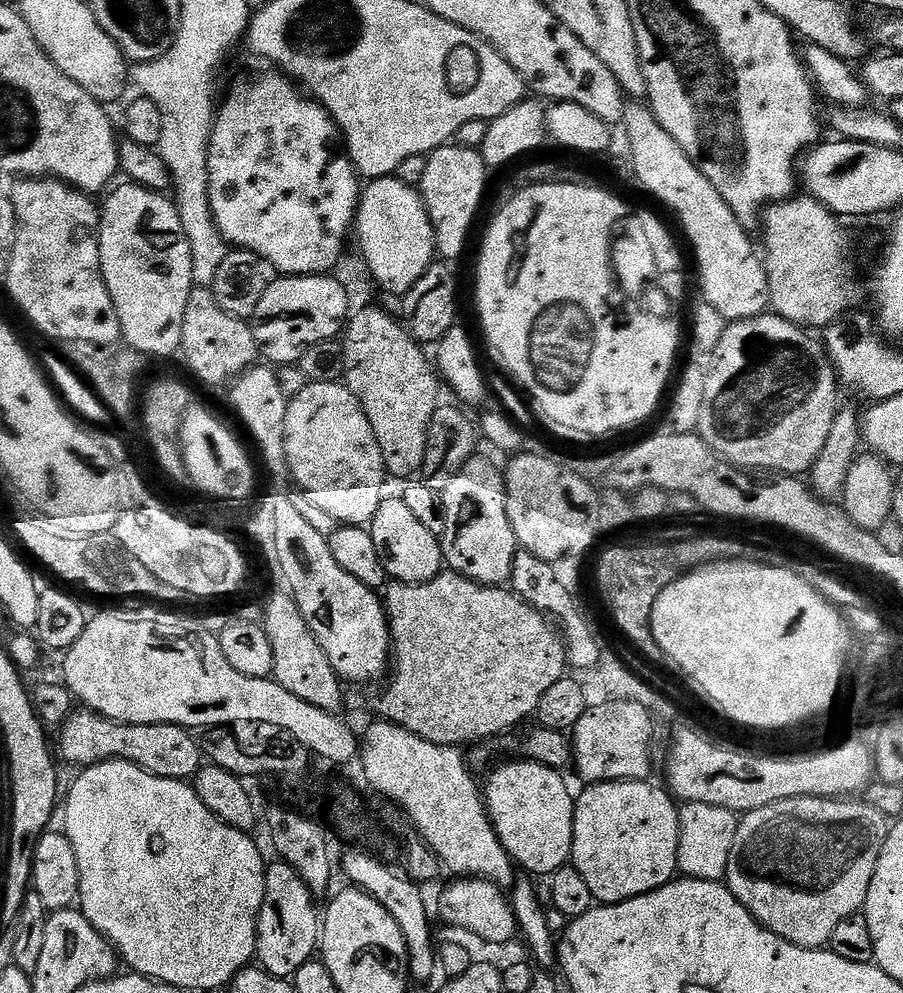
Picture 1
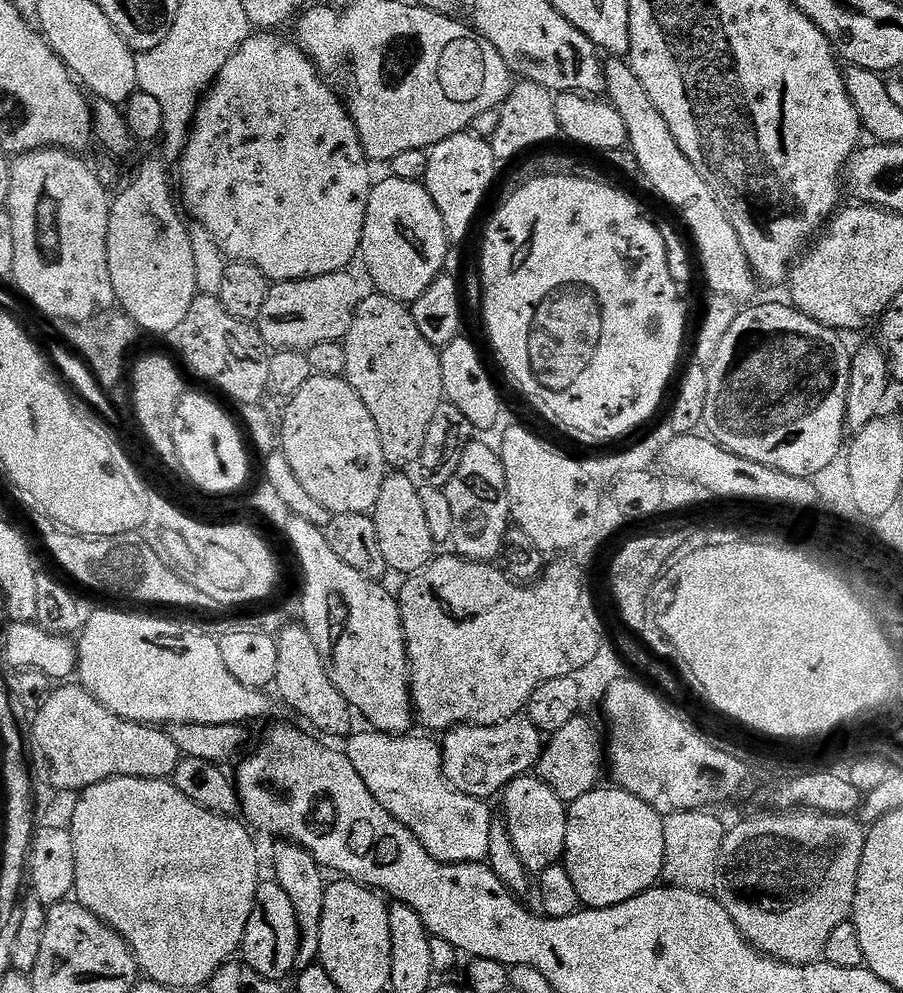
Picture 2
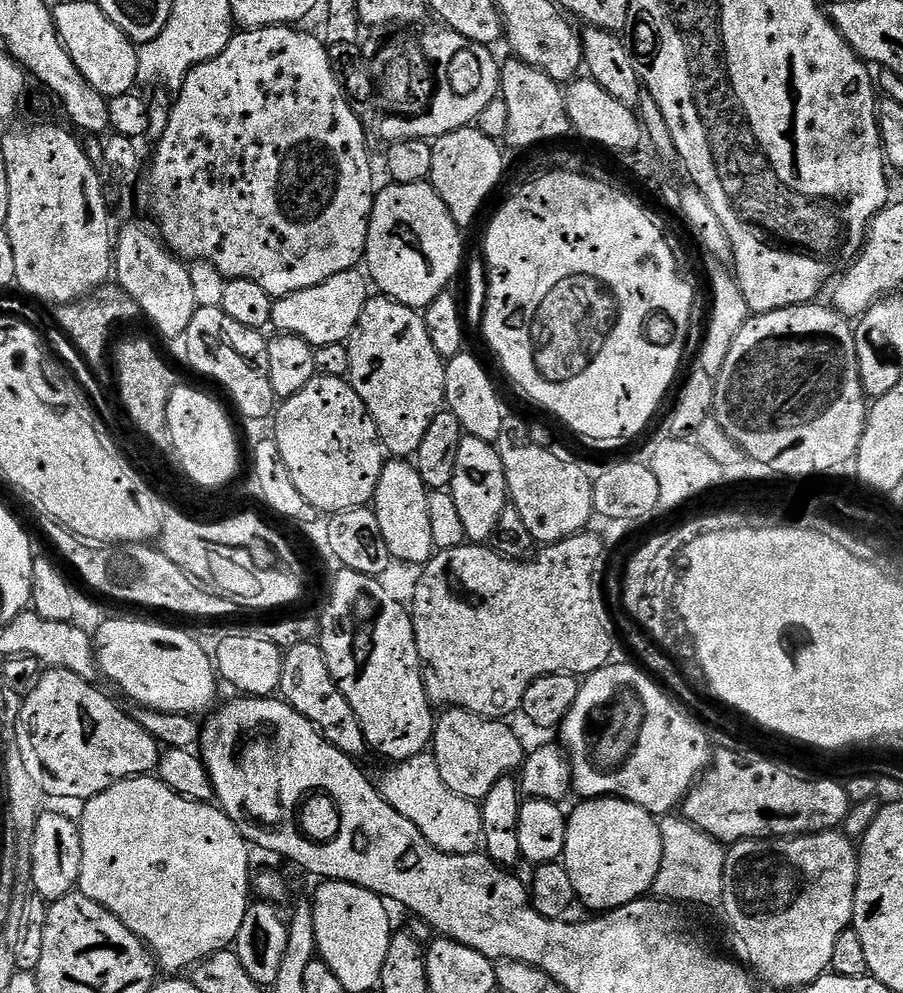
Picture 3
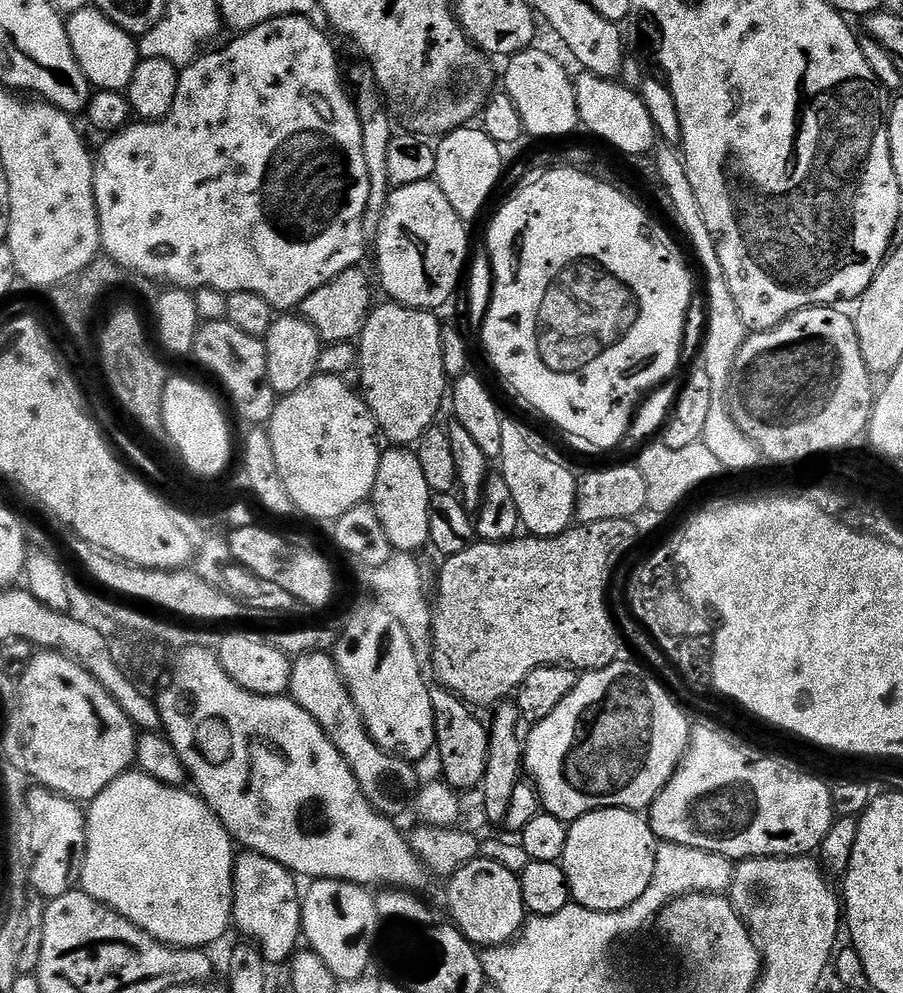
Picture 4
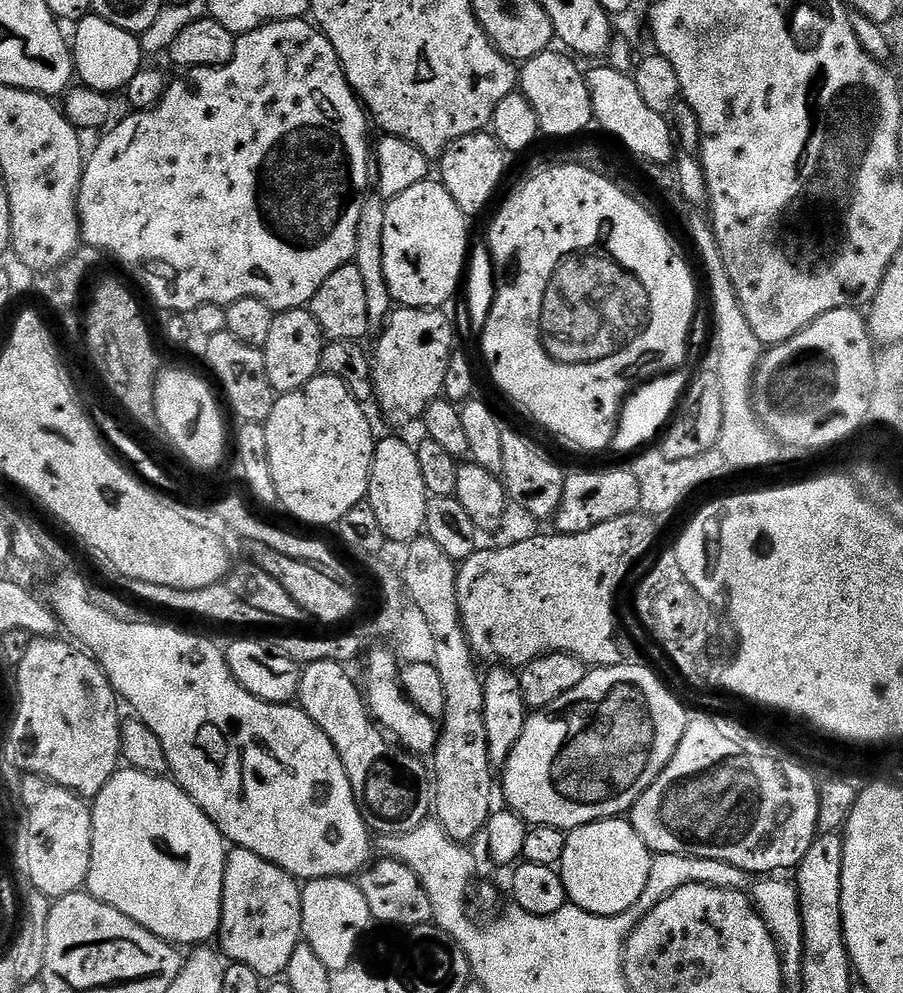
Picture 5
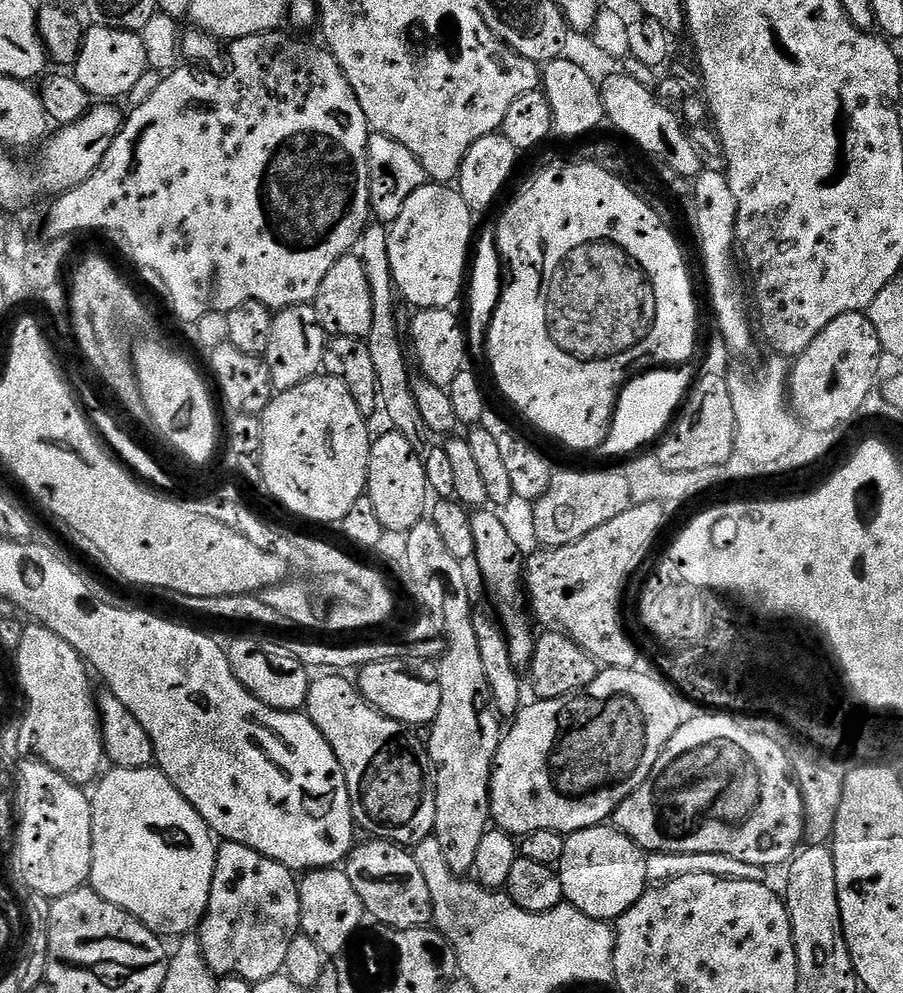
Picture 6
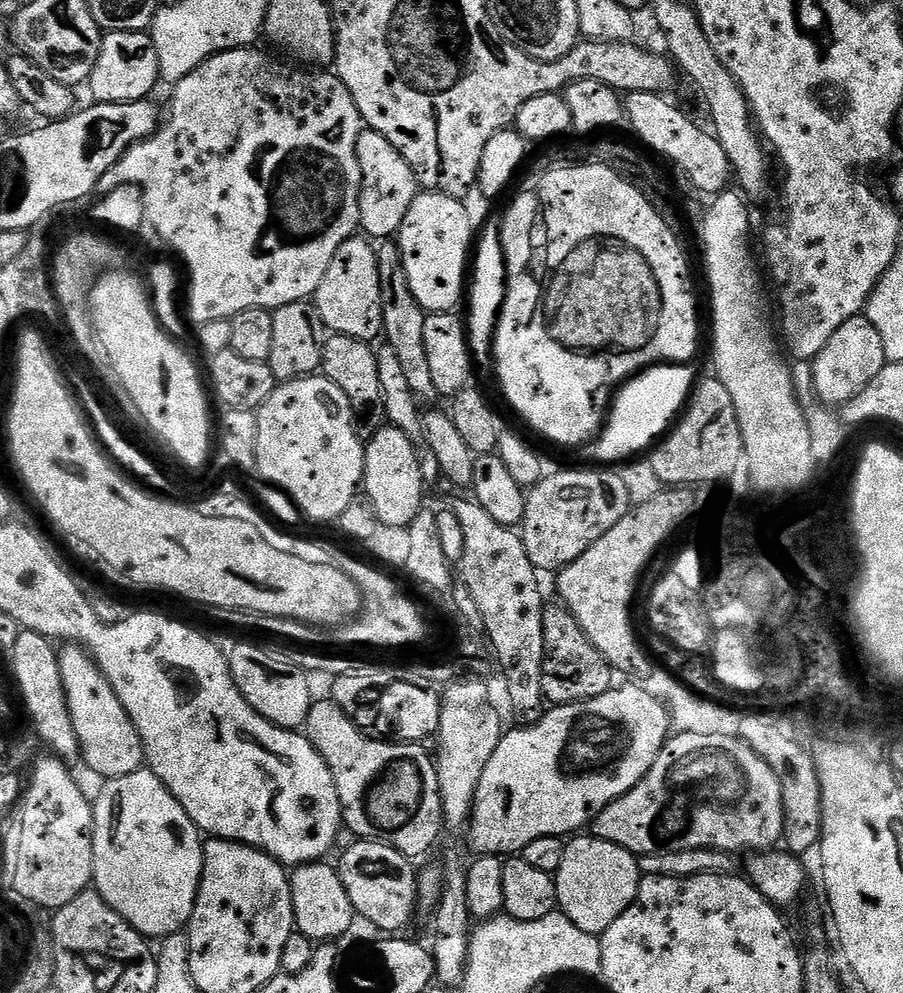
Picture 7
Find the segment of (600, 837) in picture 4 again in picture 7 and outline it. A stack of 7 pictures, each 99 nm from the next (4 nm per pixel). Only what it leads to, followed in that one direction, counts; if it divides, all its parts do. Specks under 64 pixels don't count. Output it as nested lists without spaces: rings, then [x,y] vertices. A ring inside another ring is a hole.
[[[580,834],[565,843],[562,866],[554,879],[559,911],[570,918],[574,926],[586,930],[586,934],[601,937],[634,902],[642,873],[637,857],[622,846],[591,834]]]

